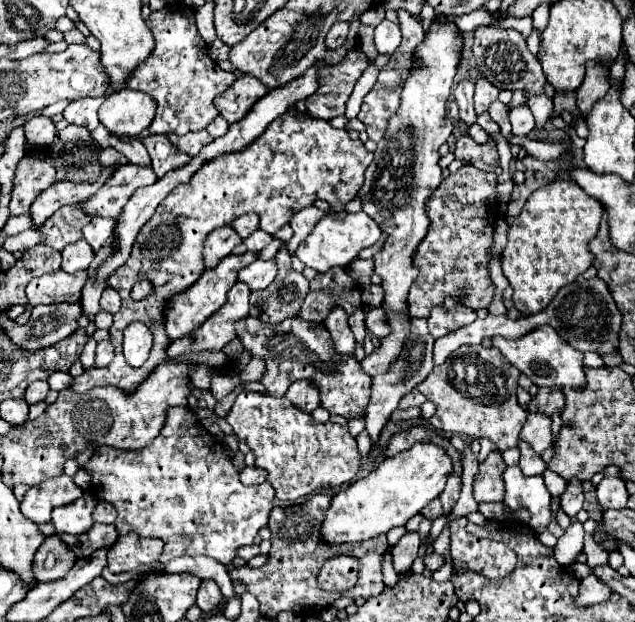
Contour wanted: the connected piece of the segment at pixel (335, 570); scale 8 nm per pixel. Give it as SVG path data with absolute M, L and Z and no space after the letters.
M336 556L330 558L320 570L318 585L323 590L339 592L339 589L349 588L354 584L356 576L358 576L358 560L350 556Z

